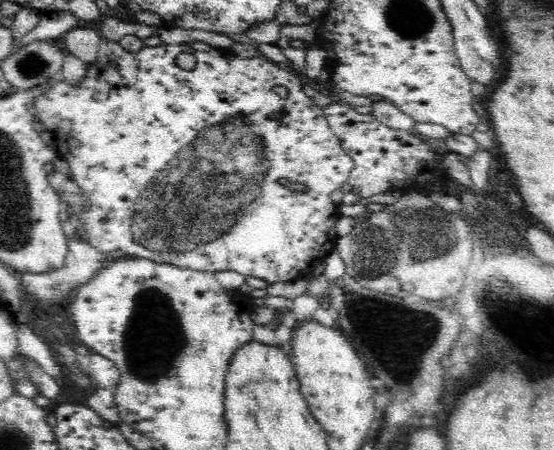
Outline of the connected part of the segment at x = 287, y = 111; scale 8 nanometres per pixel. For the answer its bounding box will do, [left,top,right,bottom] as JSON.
[33,37,354,284]

